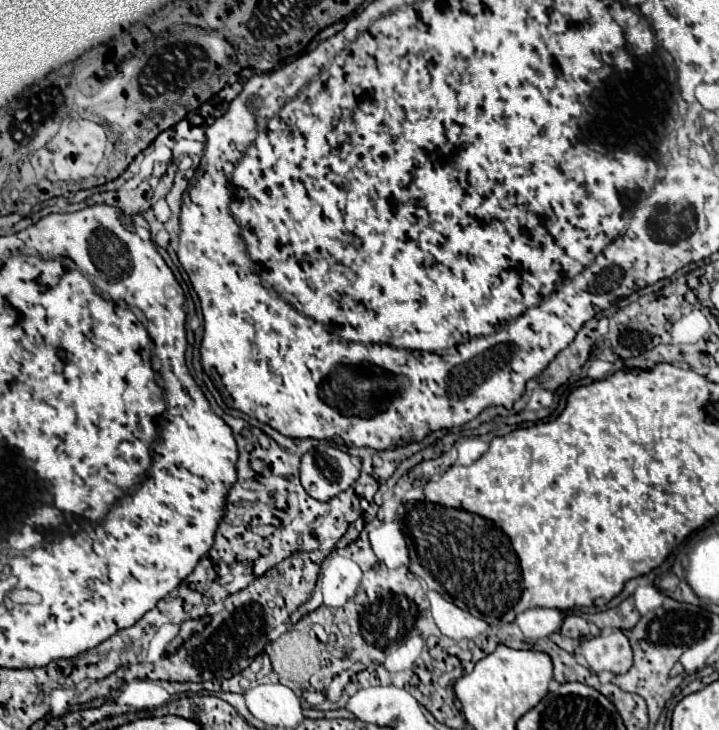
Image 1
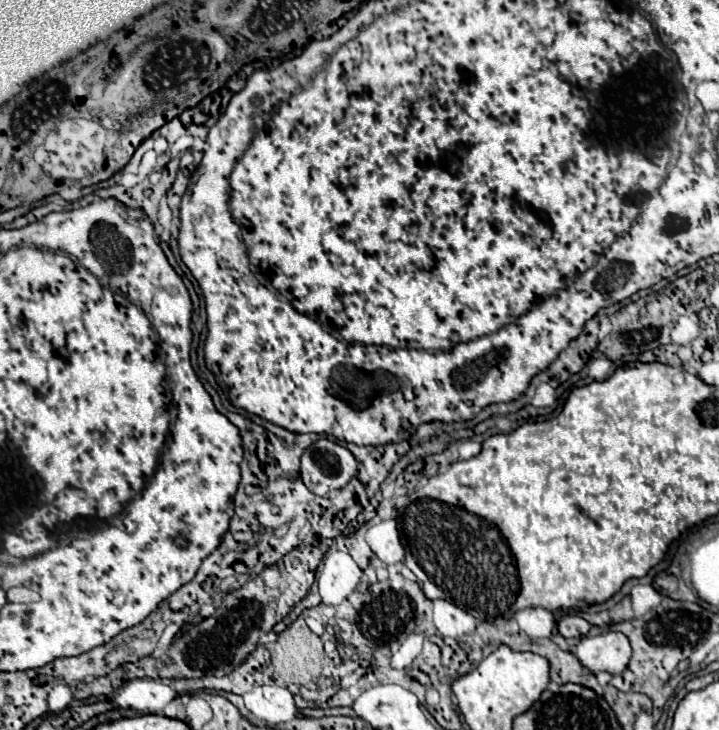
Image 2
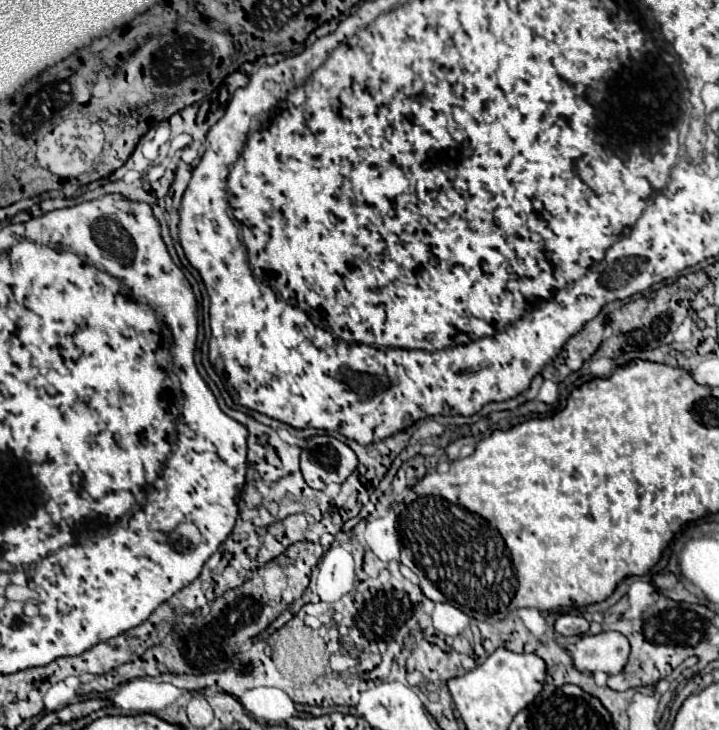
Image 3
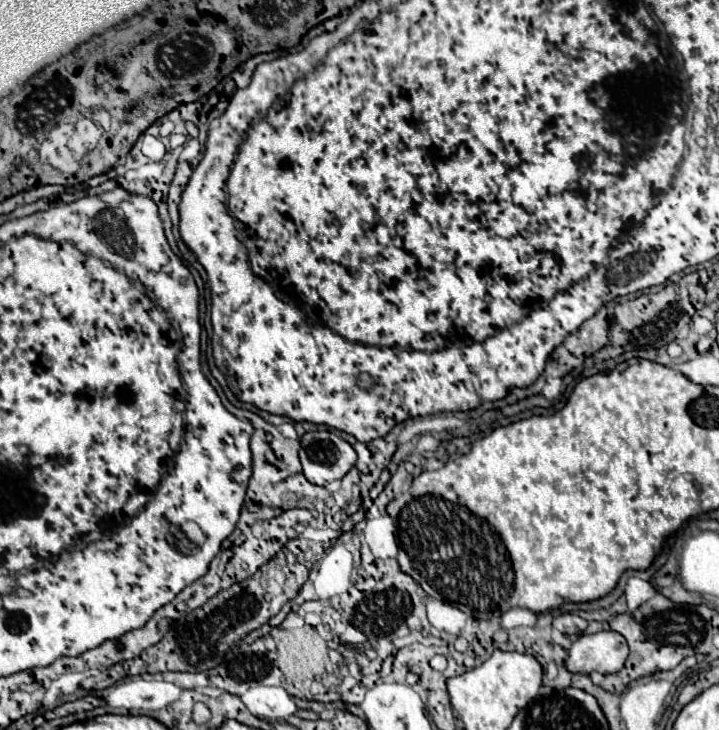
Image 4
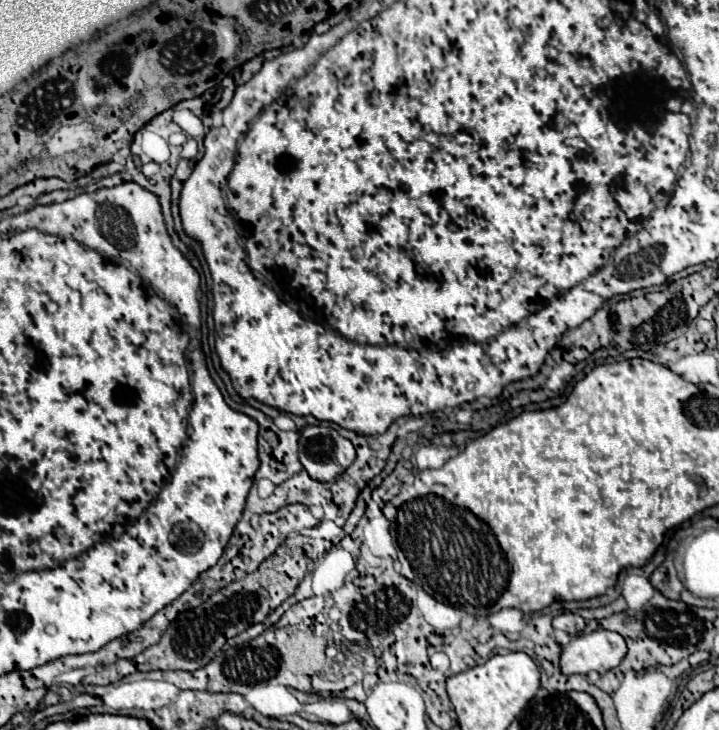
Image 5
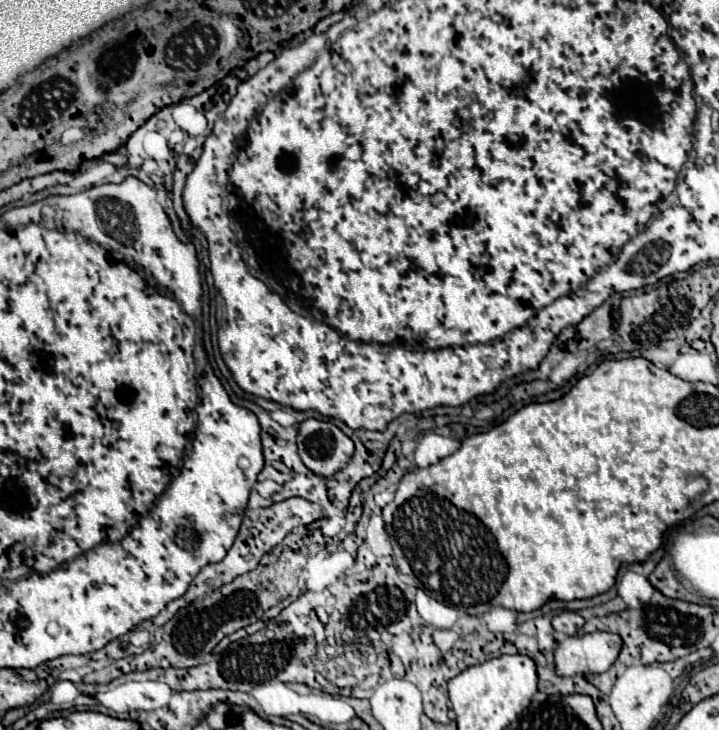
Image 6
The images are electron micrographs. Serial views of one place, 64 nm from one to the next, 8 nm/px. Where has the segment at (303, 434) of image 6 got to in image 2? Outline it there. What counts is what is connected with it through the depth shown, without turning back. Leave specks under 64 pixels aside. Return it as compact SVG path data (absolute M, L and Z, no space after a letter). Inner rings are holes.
M326 436L318 438L302 454L300 476L306 488L318 496L334 488L344 488L356 472L358 462L352 452Z

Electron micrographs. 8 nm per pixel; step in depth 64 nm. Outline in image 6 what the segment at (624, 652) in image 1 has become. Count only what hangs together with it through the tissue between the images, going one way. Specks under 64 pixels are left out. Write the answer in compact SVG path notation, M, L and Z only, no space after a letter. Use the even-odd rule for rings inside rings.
M592 632L586 636L568 636L558 642L554 650L554 668L558 676L602 674L606 672L618 652L622 640L610 632Z

